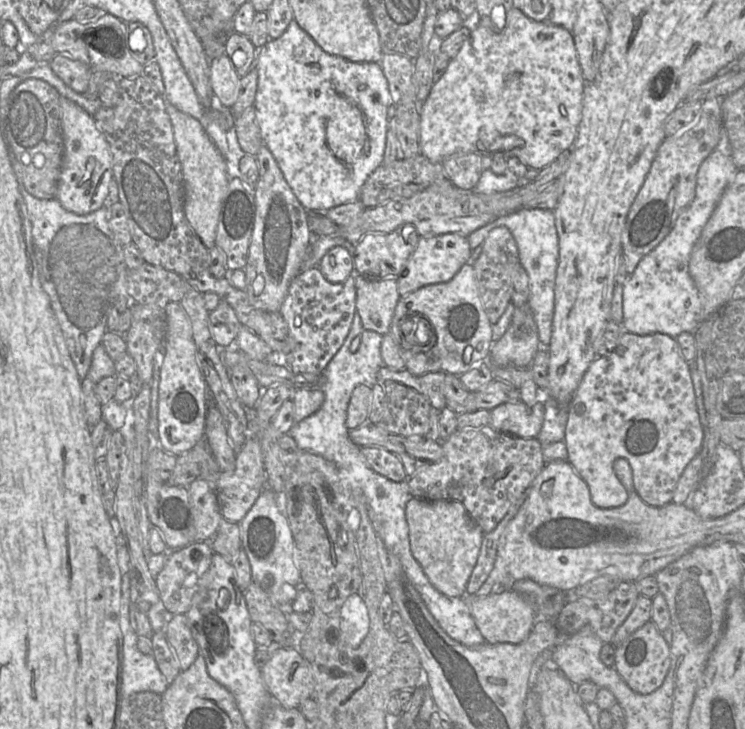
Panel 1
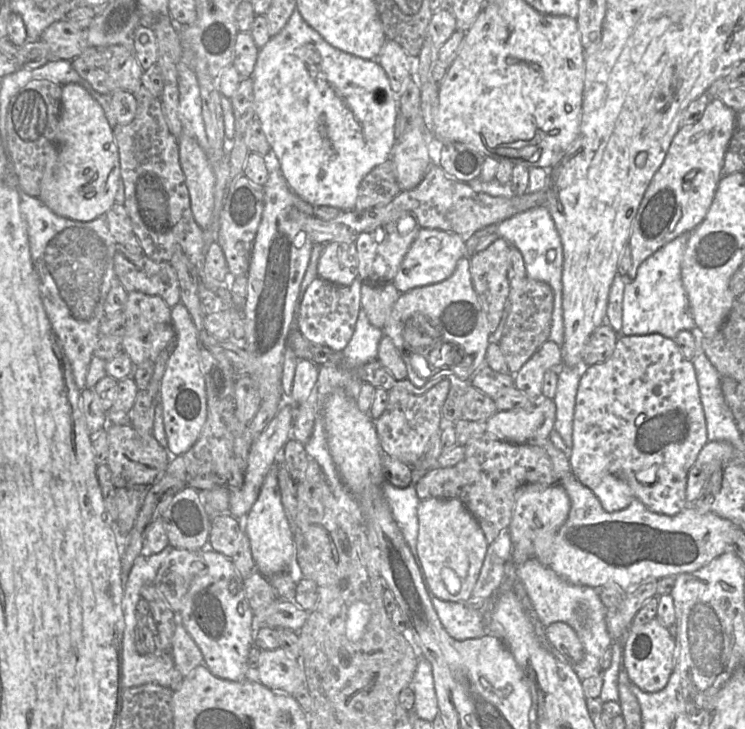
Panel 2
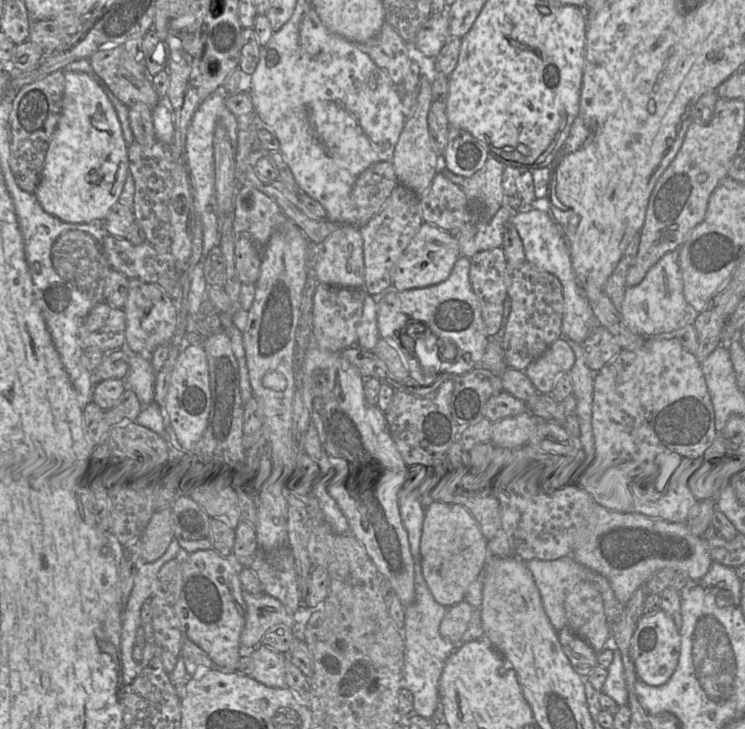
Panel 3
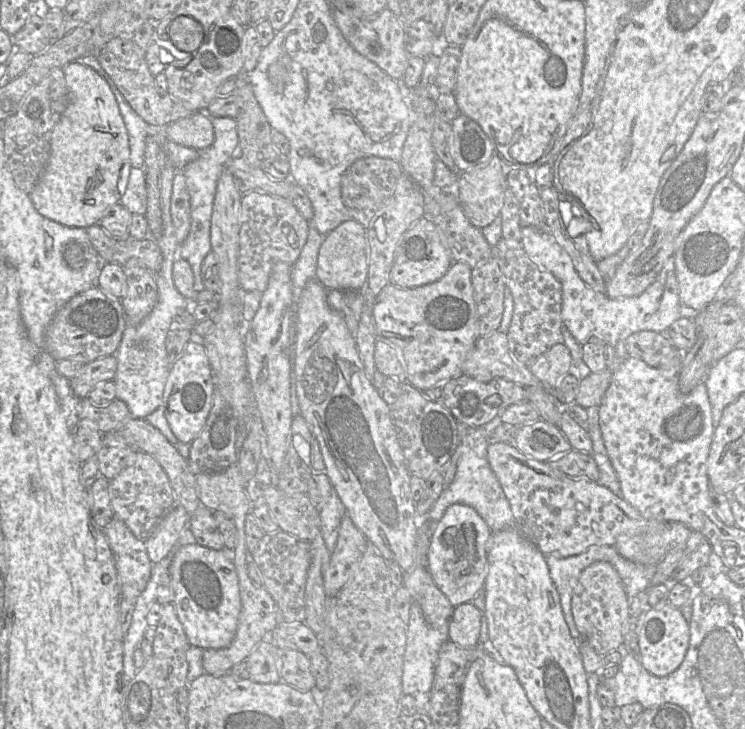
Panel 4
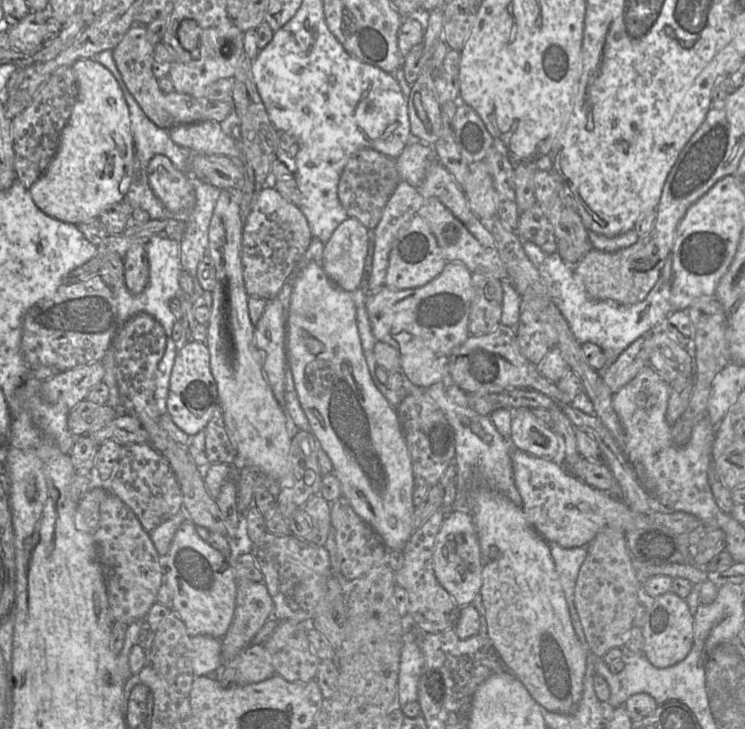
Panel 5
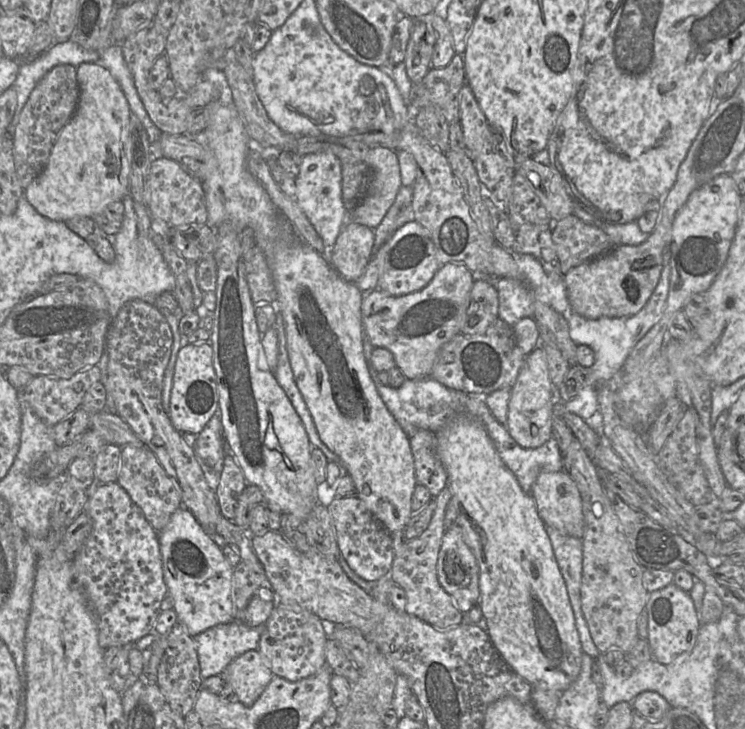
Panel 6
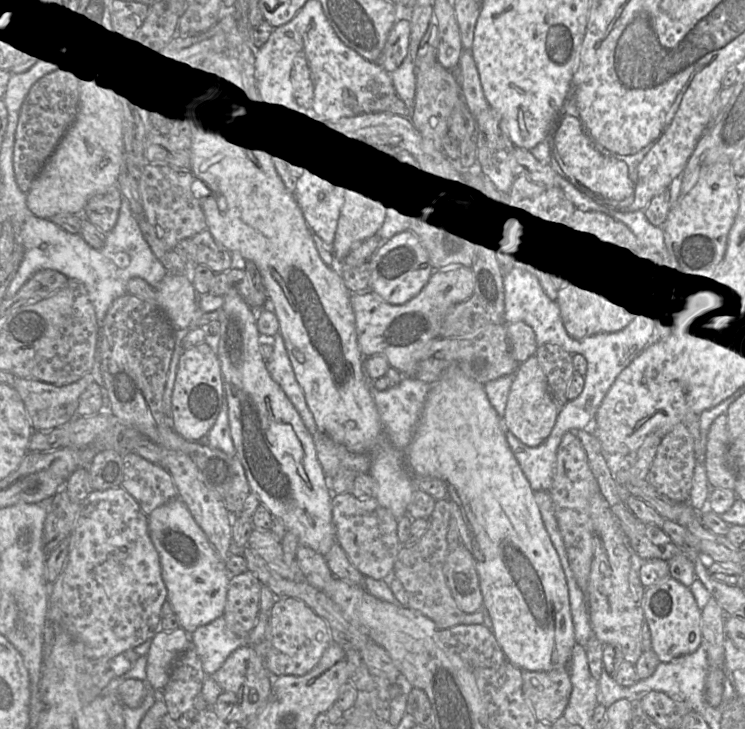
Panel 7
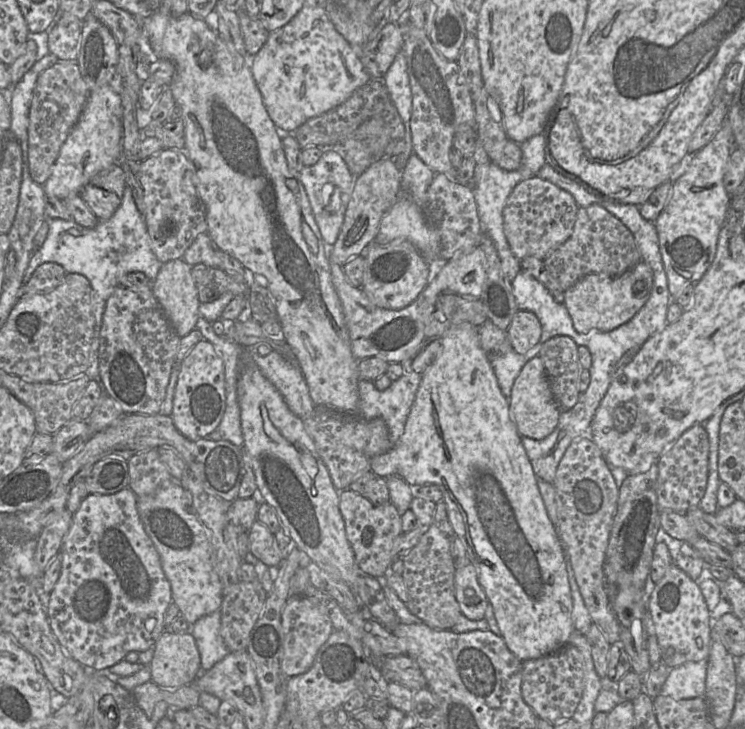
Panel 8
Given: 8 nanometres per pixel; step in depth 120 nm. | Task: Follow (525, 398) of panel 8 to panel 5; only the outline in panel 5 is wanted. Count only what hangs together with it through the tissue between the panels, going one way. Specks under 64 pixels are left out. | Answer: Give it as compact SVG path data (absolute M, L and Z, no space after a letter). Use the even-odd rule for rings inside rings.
M529 408L512 412L510 442L513 448L540 458L558 459L561 452L557 435L540 424Z

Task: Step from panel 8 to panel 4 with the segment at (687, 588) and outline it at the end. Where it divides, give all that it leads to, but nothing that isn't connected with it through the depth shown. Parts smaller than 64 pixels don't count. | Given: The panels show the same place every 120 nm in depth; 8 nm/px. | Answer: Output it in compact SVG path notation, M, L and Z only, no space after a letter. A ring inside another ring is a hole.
M669 601L649 607L643 614L643 622L638 635L640 662L656 677L665 677L679 668L683 662L690 639L689 622L681 610Z

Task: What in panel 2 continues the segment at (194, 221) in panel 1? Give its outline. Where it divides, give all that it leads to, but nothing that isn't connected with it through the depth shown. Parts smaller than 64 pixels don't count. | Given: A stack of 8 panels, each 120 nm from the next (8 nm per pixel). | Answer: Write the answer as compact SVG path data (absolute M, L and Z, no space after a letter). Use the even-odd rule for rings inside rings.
M182 132L178 147L192 215L198 226L205 230L210 225L214 209L215 175L205 152L194 138Z

